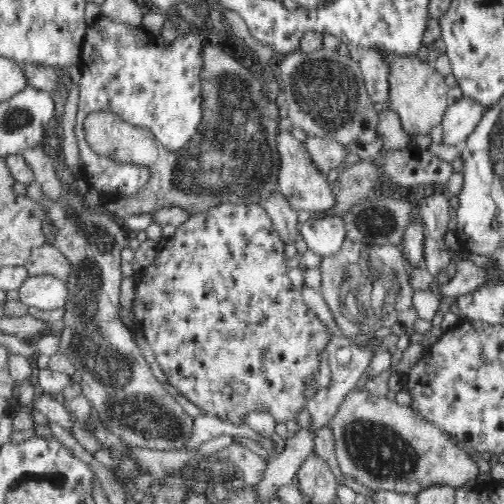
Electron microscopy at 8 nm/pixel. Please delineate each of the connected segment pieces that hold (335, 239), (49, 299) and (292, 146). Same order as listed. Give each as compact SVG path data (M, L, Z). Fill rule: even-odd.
M324 215L299 224L299 235L306 242L308 249L324 257L338 252L340 245L347 238L343 217Z
M54 275L29 276L18 288L19 300L28 307L51 311L63 308L68 288Z
M282 130L276 140L276 148L280 155L278 190L284 193L295 211L305 210L312 214L336 204L336 195L327 181L327 175L315 167L303 142L295 139L291 132Z

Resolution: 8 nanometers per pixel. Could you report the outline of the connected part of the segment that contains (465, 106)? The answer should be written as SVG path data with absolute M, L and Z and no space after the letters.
M462 97L450 106L447 106L442 120L443 142L452 146L461 147L467 138L476 129L481 120L482 112L486 109L480 103L472 102Z

